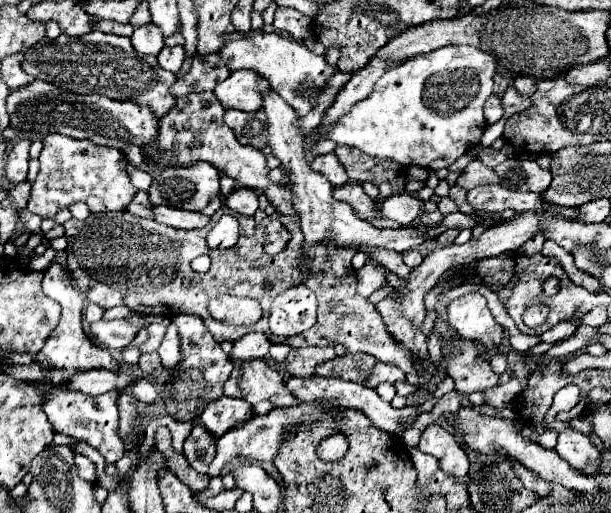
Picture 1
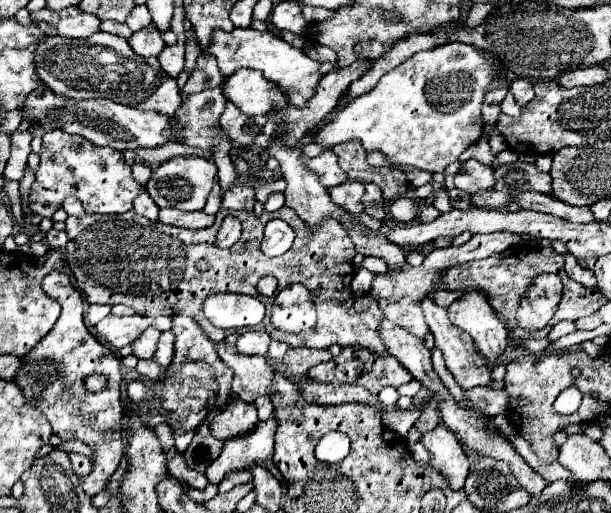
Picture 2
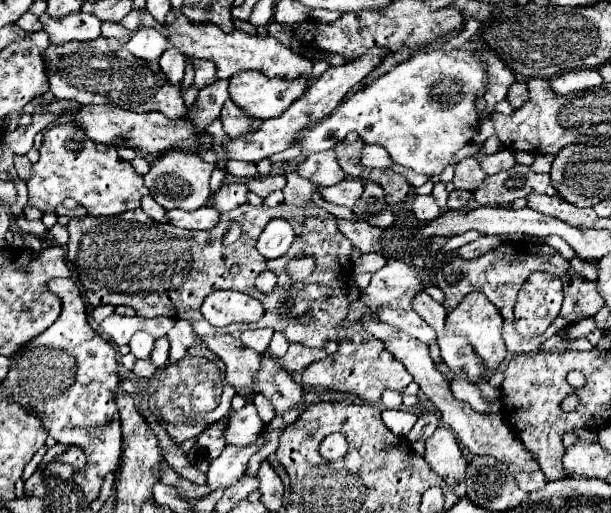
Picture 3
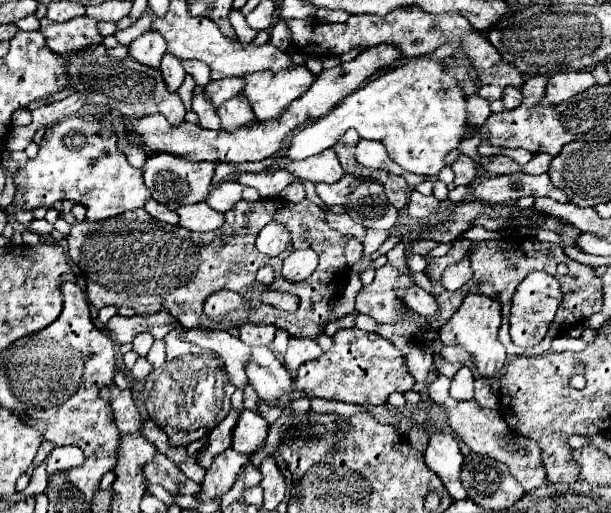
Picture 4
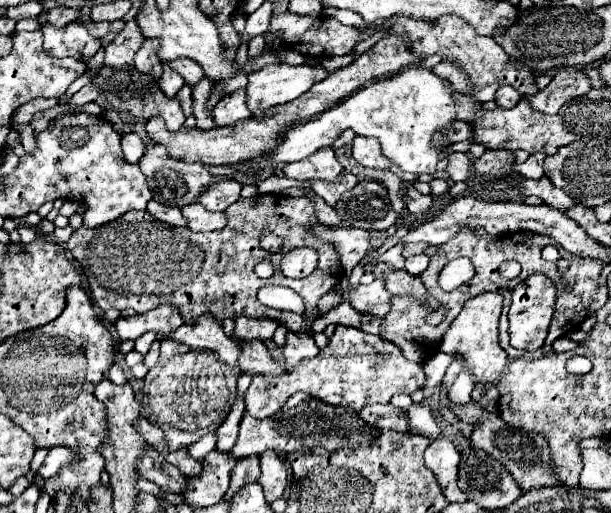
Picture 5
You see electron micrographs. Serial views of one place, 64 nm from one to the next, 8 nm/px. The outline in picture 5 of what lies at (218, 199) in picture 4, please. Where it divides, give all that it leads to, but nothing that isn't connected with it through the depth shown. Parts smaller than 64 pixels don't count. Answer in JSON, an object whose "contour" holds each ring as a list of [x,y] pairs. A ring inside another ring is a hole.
{"contour":[[[236,180],[212,182],[198,202],[204,204],[204,208],[210,208],[212,212],[224,212],[230,204],[234,204],[240,198],[240,190],[242,186]]]}

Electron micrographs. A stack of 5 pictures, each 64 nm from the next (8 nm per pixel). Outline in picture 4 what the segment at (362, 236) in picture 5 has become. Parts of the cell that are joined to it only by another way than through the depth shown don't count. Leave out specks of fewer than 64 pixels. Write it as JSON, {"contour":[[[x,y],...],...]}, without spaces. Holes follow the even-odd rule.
{"contour":[[[348,238],[348,248],[346,248],[348,264],[352,266],[360,256],[362,256],[362,244],[360,244],[360,242],[356,242],[354,238]]]}

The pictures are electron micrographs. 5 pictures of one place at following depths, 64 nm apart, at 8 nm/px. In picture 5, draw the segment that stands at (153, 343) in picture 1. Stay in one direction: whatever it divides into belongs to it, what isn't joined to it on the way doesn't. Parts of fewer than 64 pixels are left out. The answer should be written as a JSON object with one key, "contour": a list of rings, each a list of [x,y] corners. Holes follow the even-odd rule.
{"contour":[[[146,332],[144,336],[140,336],[140,338],[136,338],[136,346],[134,346],[134,350],[138,350],[142,356],[150,350],[150,346],[152,346],[152,342],[156,340],[156,334],[154,332]]]}

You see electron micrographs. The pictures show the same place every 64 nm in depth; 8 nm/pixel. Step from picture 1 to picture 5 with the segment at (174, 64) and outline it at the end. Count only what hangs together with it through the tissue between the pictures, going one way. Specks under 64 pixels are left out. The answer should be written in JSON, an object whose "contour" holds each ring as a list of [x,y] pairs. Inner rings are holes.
{"contour":[[[164,62],[164,72],[162,72],[162,76],[160,76],[160,88],[162,88],[162,92],[168,94],[170,98],[174,98],[176,92],[178,92],[182,86],[184,86],[184,78]]]}

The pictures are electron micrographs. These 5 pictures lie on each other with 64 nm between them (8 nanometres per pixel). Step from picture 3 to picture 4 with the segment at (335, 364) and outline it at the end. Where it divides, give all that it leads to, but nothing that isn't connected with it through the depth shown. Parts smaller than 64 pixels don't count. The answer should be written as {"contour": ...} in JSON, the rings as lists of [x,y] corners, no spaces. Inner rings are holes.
{"contour":[[[358,328],[338,330],[334,334],[332,352],[324,352],[324,356],[302,364],[294,376],[296,390],[308,392],[310,396],[342,400],[350,404],[362,406],[380,406],[386,402],[392,392],[408,392],[414,384],[404,358],[398,348],[394,348],[386,338],[376,332],[364,332]],[[398,352],[398,358],[394,356]]]}

